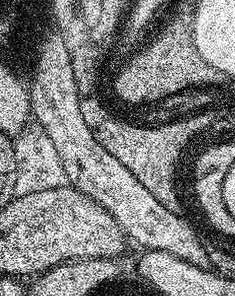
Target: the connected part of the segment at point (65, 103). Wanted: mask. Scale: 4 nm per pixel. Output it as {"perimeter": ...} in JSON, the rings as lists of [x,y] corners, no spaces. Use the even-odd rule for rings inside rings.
{"perimeter":[[[48,37],[48,41],[37,40],[34,47],[36,58],[30,61],[30,67],[36,71],[36,81],[32,81],[32,105],[36,105],[36,117],[48,125],[56,149],[60,149],[59,172],[70,175],[73,189],[106,207],[131,244],[133,241],[141,250],[166,251],[178,255],[178,259],[186,259],[186,263],[207,266],[208,245],[196,234],[195,227],[186,218],[179,217],[181,214],[177,210],[166,207],[166,203],[156,205],[156,201],[128,177],[126,163],[120,165],[120,161],[112,161],[112,157],[92,141],[92,133],[84,129],[80,109],[76,109],[76,85],[72,85],[72,69],[68,69],[68,53],[64,53],[64,45],[60,45],[56,37]],[[40,73],[48,75],[46,83],[38,83]]]}

